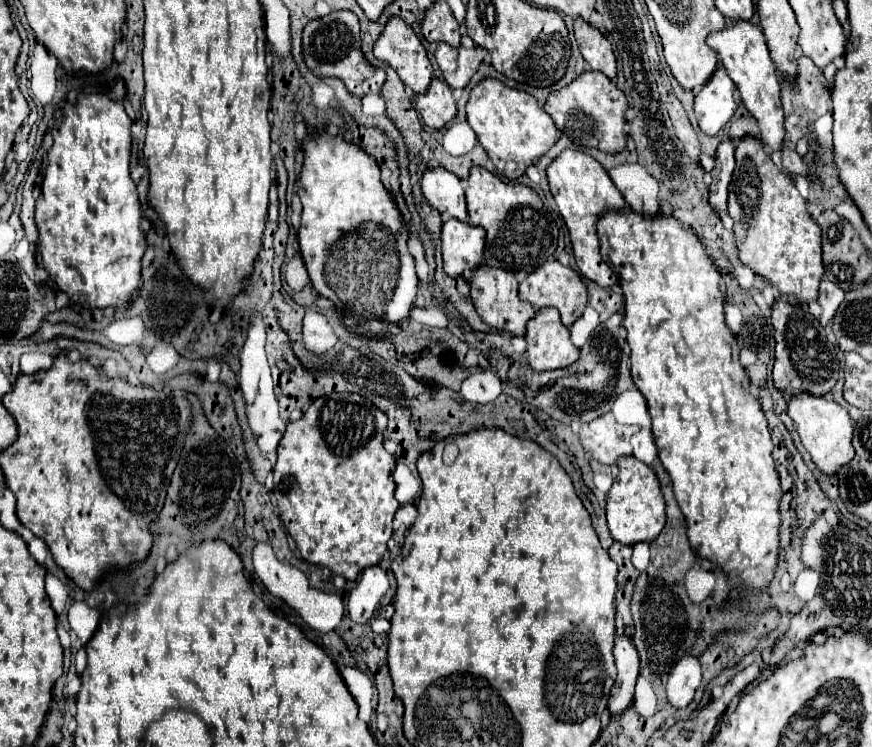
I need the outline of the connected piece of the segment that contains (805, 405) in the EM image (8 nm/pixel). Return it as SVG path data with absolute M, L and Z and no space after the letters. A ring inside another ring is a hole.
M795 395L789 401L789 417L797 423L797 431L801 437L803 447L811 455L813 463L817 469L825 475L835 475L845 463L849 463L855 455L851 437L853 437L853 423L841 405L835 401L829 401L825 397L815 397L815 395Z

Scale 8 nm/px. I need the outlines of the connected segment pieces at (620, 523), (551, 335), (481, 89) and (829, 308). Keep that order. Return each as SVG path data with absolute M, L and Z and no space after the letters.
M633 455L617 461L619 473L607 493L607 525L615 541L623 545L635 545L641 541L653 541L665 523L665 503L659 487L659 479L651 467L635 459Z
M547 307L527 323L527 353L533 353L533 369L563 369L579 359L579 349L569 339L569 329L561 323L559 311Z
M483 79L469 97L467 123L477 133L481 147L491 157L493 165L507 179L519 179L527 167L537 163L555 143L557 127L553 119L539 107L537 99L525 91L511 89L497 79Z
M821 281L819 285L819 303L823 307L823 317L821 317L821 323L829 323L837 311L837 307L841 305L843 301L843 295L845 291L839 289L835 283L831 281Z

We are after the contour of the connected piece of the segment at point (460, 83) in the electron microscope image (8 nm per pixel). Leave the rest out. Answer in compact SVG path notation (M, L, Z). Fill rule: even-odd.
M437 45L437 51L435 51L437 65L443 71L443 79L451 89L467 87L467 83L477 73L485 57L487 57L487 51L479 47L455 49L447 45Z

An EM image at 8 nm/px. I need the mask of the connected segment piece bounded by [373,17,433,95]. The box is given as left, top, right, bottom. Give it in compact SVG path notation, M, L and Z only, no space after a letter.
M399 17L389 19L389 23L385 25L381 37L377 39L377 43L375 43L375 47L373 47L373 55L375 55L377 59L389 63L389 65L397 71L397 75L401 77L401 81L403 81L411 91L415 91L415 95L417 95L417 93L427 93L429 83L431 83L431 79L433 79L433 67L431 67L431 61L429 61L429 57L427 57L425 47L421 45L419 37L413 33L411 25L403 23Z

